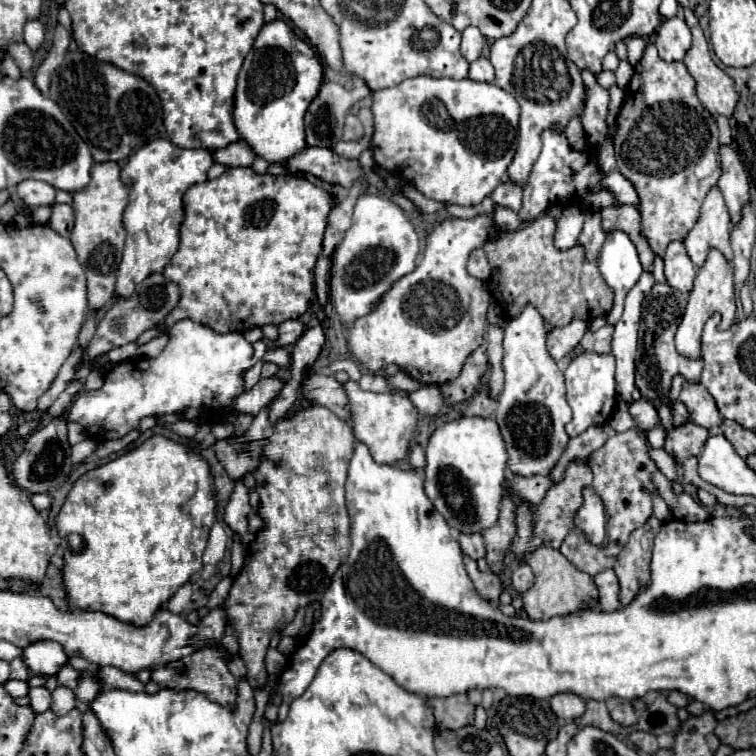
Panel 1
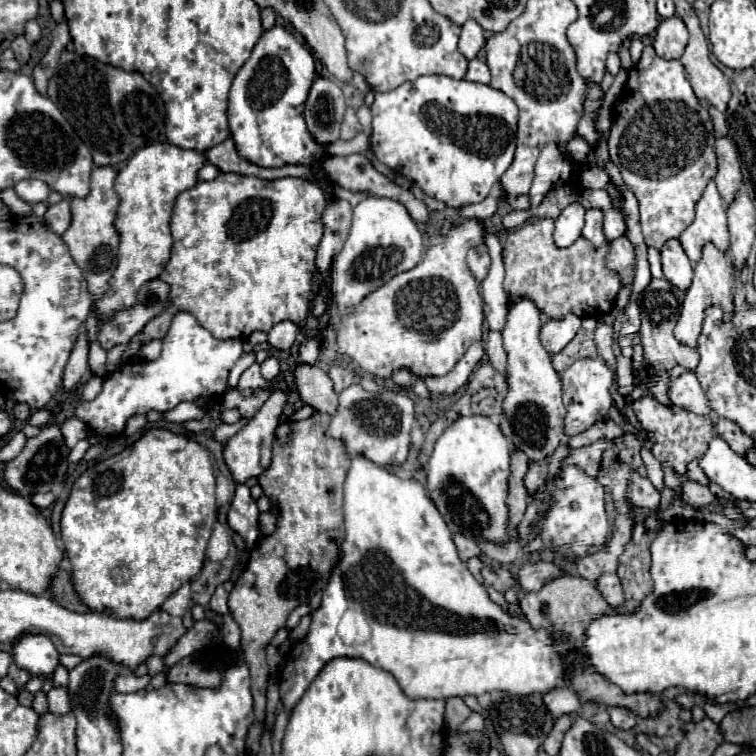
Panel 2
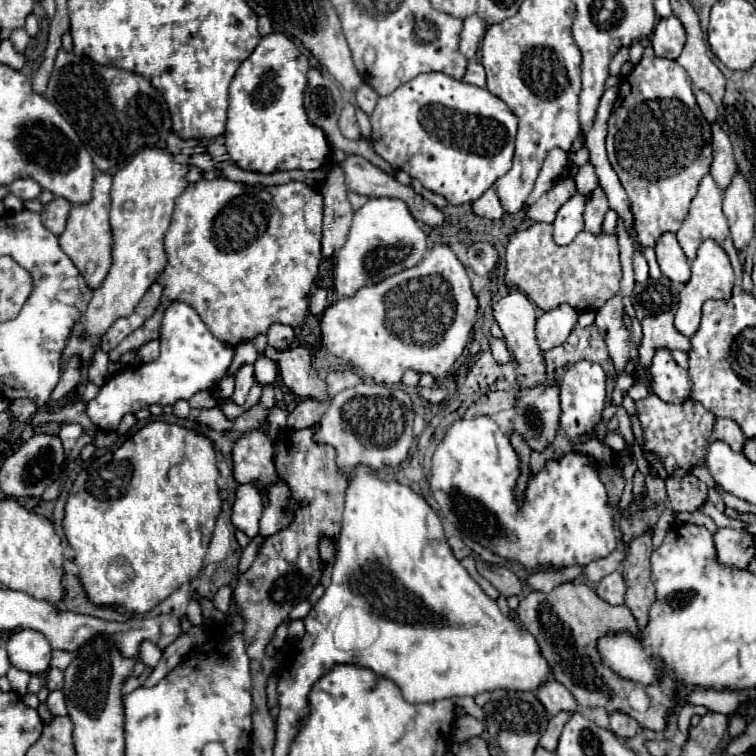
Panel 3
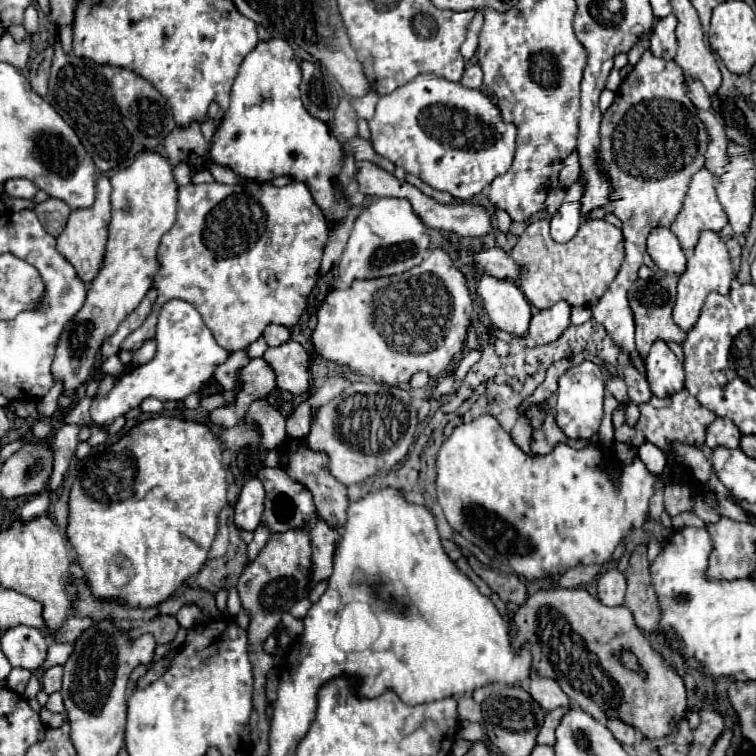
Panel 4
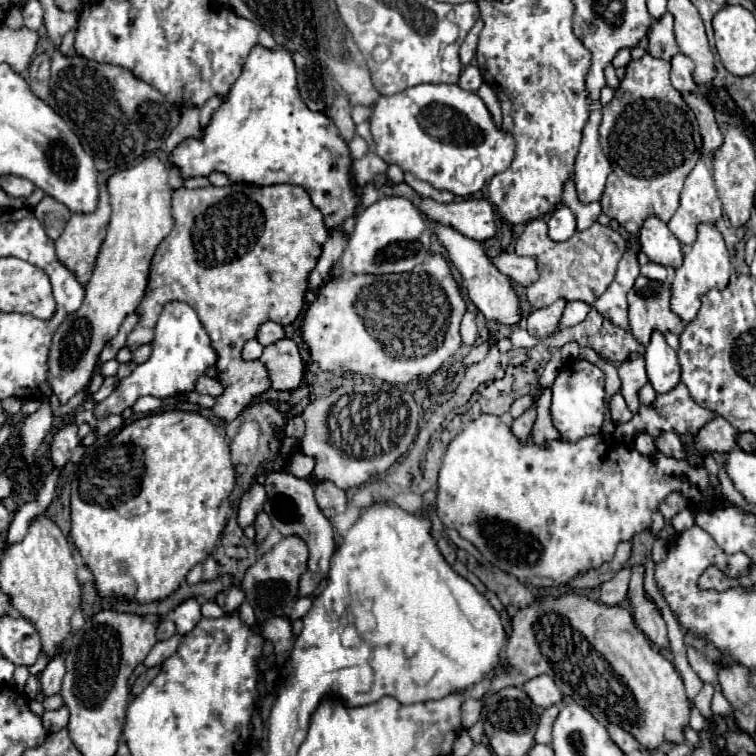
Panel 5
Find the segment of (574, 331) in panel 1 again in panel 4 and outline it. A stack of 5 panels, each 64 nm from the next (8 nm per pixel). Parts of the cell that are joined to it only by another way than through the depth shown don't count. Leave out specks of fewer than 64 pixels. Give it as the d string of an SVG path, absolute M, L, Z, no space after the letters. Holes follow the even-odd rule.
M558 302L548 310L540 310L532 316L530 322L530 338L534 344L548 344L554 342L566 328L566 320L570 316L570 304Z

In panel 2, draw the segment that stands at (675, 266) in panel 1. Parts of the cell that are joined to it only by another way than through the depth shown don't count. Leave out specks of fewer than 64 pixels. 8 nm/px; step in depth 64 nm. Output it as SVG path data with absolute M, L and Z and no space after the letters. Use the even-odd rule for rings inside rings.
M676 238L668 240L662 250L660 250L660 256L662 256L662 270L664 270L664 278L678 286L680 290L686 290L692 282L692 264L688 260L688 256L684 254L680 242Z

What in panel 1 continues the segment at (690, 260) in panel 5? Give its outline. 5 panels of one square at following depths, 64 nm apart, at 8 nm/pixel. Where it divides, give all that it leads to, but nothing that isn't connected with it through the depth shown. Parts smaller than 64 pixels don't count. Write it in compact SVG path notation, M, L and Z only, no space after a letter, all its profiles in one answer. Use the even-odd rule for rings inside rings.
M710 250L708 258L704 262L704 266L700 266L696 280L694 280L694 288L690 292L688 304L686 304L686 312L682 316L682 322L678 326L676 332L676 350L688 358L698 358L700 356L700 334L704 328L704 322L708 320L710 314L720 312L722 314L722 328L728 328L734 322L734 314L736 314L736 302L734 302L734 280L732 280L732 266L730 262L718 252L718 250Z

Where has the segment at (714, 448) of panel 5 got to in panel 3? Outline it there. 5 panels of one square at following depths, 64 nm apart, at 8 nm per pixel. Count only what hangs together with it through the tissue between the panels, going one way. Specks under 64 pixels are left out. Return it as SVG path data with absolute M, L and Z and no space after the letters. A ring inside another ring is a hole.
M718 418L714 422L714 428L712 428L712 434L710 434L710 442L714 440L722 440L726 442L734 452L740 452L744 442L746 442L746 436L742 434L740 426L734 422L734 420L726 420L726 418Z

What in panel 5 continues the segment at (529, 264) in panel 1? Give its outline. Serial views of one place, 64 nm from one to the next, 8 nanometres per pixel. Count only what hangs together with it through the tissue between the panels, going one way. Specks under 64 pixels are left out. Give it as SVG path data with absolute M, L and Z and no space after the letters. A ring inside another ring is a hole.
M532 220L522 236L516 242L518 256L536 256L540 268L540 280L526 288L528 302L534 308L546 308L554 300L582 300L594 304L604 290L612 284L616 276L616 266L626 252L626 240L620 232L612 230L610 226L594 224L584 232L576 232L566 242L554 242L546 236L544 220Z

